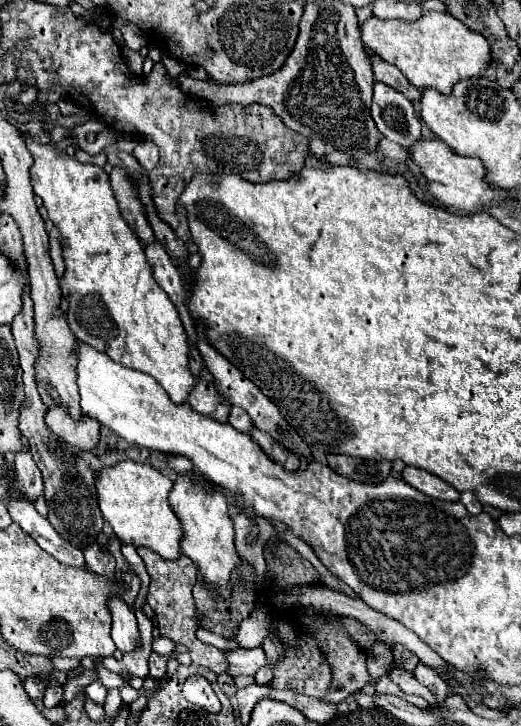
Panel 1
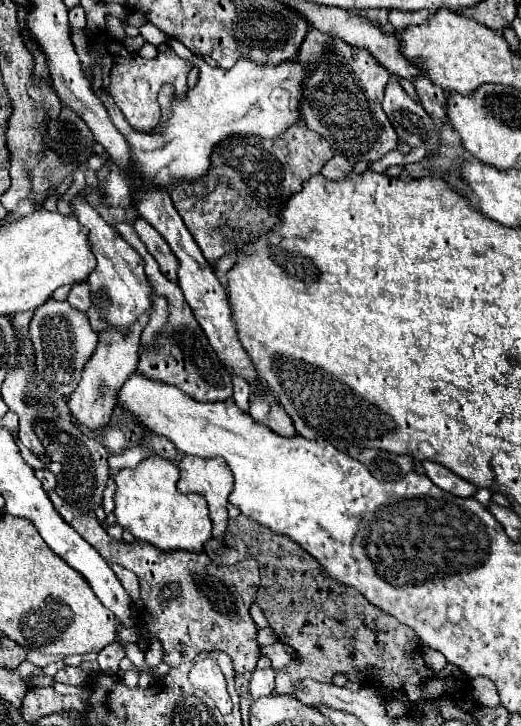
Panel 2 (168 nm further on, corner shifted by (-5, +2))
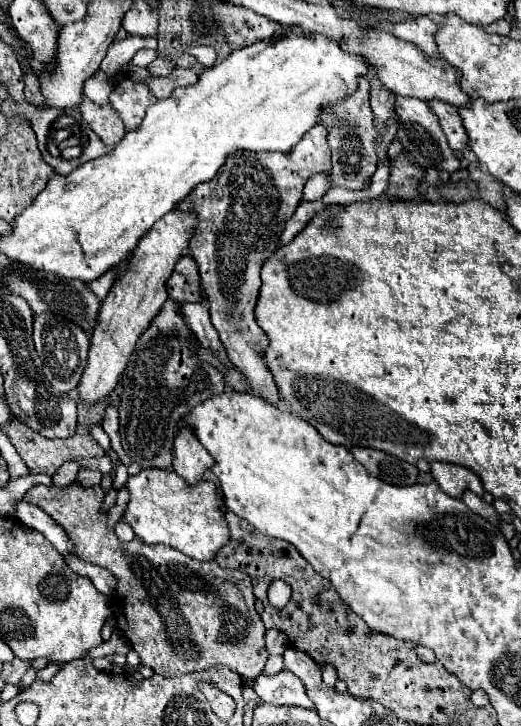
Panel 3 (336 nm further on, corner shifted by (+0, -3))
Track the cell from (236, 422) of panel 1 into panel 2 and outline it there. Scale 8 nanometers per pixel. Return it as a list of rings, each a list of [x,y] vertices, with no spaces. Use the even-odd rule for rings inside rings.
[[[232,374],[232,384],[234,384],[234,400],[242,410],[248,410],[248,398],[250,398],[250,384],[244,382],[242,376]]]

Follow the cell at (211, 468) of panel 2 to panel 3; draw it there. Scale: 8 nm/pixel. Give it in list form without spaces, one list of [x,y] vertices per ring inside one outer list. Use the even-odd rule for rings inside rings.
[[[183,429],[175,437],[173,445],[173,471],[187,481],[187,485],[197,485],[203,481],[205,471],[215,465],[215,459],[201,447],[191,429]]]

